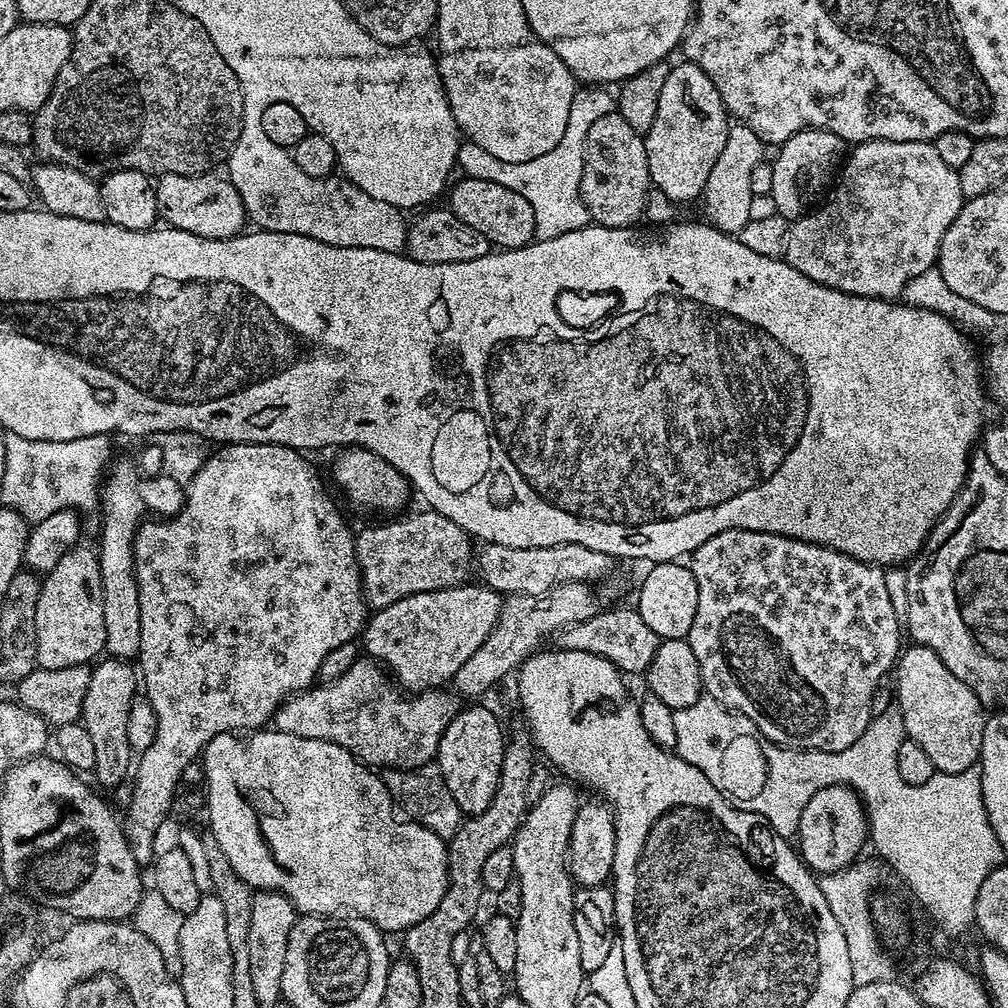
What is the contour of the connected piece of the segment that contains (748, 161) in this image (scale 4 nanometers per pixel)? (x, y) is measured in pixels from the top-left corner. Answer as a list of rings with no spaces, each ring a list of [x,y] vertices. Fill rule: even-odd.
[[[739,122],[733,123],[728,130],[726,146],[722,146],[722,154],[718,154],[718,162],[714,162],[714,170],[710,170],[710,182],[706,182],[702,205],[707,223],[720,232],[739,234],[742,226],[750,220],[750,202],[753,196],[750,188],[750,174],[754,166],[763,158],[764,143],[750,130],[750,126]]]

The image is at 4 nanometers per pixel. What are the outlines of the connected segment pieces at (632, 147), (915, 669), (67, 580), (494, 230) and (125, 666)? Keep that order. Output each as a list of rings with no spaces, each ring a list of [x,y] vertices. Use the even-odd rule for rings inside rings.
[[[615,110],[606,114],[606,118],[598,118],[598,122],[594,122],[594,126],[590,126],[590,134],[586,134],[582,182],[580,183],[580,193],[585,206],[588,208],[589,217],[595,223],[609,229],[630,228],[639,225],[648,201],[649,191],[648,159],[646,158],[643,135],[636,132],[634,126],[627,124],[626,118],[622,118],[620,113]]]
[[[919,646],[905,647],[895,665],[896,700],[905,737],[918,746],[934,762],[937,772],[958,774],[962,770],[977,767],[982,750],[982,730],[986,719],[986,709],[980,699],[962,682],[954,678],[950,670],[934,654],[934,650]]]
[[[77,546],[62,554],[62,558],[58,558],[58,566],[43,577],[40,585],[36,662],[46,670],[91,665],[104,652],[106,622],[102,619],[100,558],[93,549],[91,552],[84,547]]]
[[[460,178],[460,181],[453,183],[450,188],[452,192],[452,204],[450,210],[466,226],[478,230],[488,239],[489,245],[495,246],[500,250],[510,248],[524,248],[533,243],[536,227],[534,226],[534,209],[531,208],[530,202],[522,198],[522,194],[514,194],[504,186],[496,182],[483,181],[482,178]]]
[[[104,658],[92,668],[82,706],[82,723],[94,741],[94,777],[101,789],[116,788],[124,779],[129,779],[134,753],[130,742],[126,742],[126,718],[137,696],[138,672],[129,661]]]

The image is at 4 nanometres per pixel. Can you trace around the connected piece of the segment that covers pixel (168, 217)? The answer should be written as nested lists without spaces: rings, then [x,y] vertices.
[[[166,174],[155,181],[156,201],[158,202],[157,217],[167,227],[186,230],[201,238],[211,240],[229,240],[231,236],[241,235],[245,231],[248,212],[244,209],[242,198],[232,181],[223,175],[205,174],[202,176],[179,176],[178,174]]]

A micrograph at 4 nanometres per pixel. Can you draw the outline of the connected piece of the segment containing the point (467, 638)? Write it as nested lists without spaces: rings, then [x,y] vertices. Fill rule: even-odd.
[[[465,582],[453,588],[443,588],[434,590],[426,594],[410,594],[410,598],[402,598],[385,608],[377,608],[369,615],[362,633],[364,648],[371,659],[381,665],[392,667],[391,675],[395,683],[401,689],[409,693],[426,692],[439,689],[444,684],[451,681],[458,674],[462,662],[486,642],[490,630],[498,622],[500,605],[502,603],[501,593],[494,591],[493,588],[485,586],[483,583]]]

